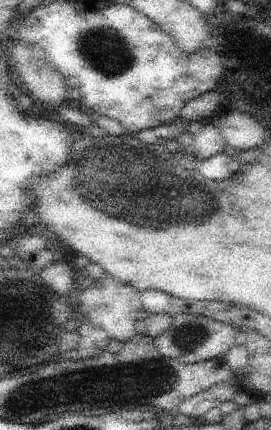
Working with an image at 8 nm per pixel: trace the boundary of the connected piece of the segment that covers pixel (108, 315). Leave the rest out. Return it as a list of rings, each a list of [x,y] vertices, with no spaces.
[[[104,275],[104,277],[100,277],[98,281],[94,281],[94,285],[92,285],[90,289],[78,291],[76,303],[80,305],[82,315],[84,315],[92,325],[98,325],[100,329],[104,329],[104,333],[108,335],[110,341],[124,343],[124,341],[128,341],[130,337],[136,335],[136,329],[134,329],[136,313],[142,311],[140,293],[138,293],[136,289],[132,289],[132,287],[128,287],[128,285],[122,285],[120,281]]]

